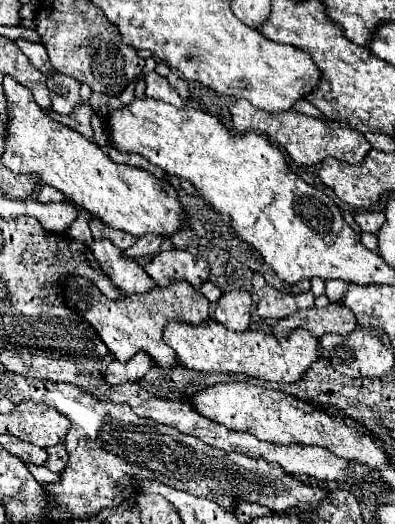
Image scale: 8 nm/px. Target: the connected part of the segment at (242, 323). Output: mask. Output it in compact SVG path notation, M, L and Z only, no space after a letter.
M229 291L215 303L213 319L231 331L247 331L251 315L251 295L247 291Z

